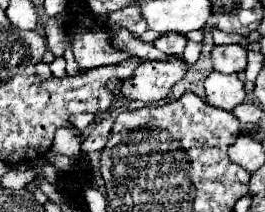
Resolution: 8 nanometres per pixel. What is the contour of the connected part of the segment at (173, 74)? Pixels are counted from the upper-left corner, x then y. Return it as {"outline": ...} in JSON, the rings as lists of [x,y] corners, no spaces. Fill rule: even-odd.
{"outline":[[[172,56],[164,62],[142,62],[134,76],[122,82],[120,94],[128,100],[140,100],[154,104],[166,98],[174,84],[178,84],[188,72],[188,64],[180,56]]]}

